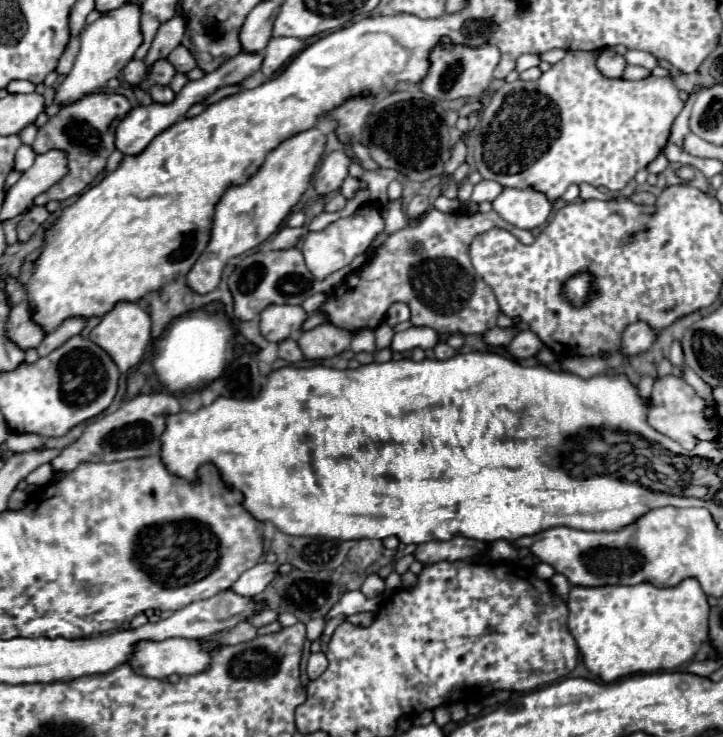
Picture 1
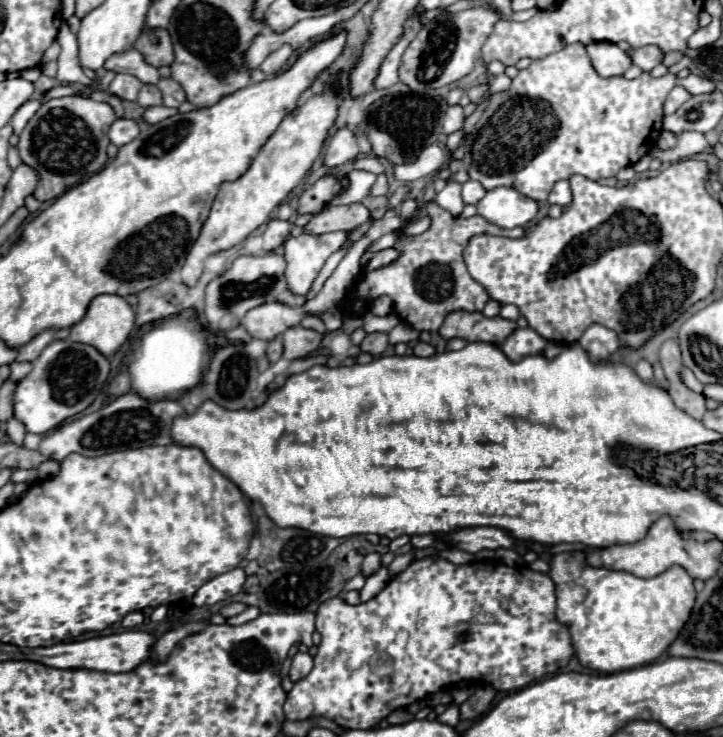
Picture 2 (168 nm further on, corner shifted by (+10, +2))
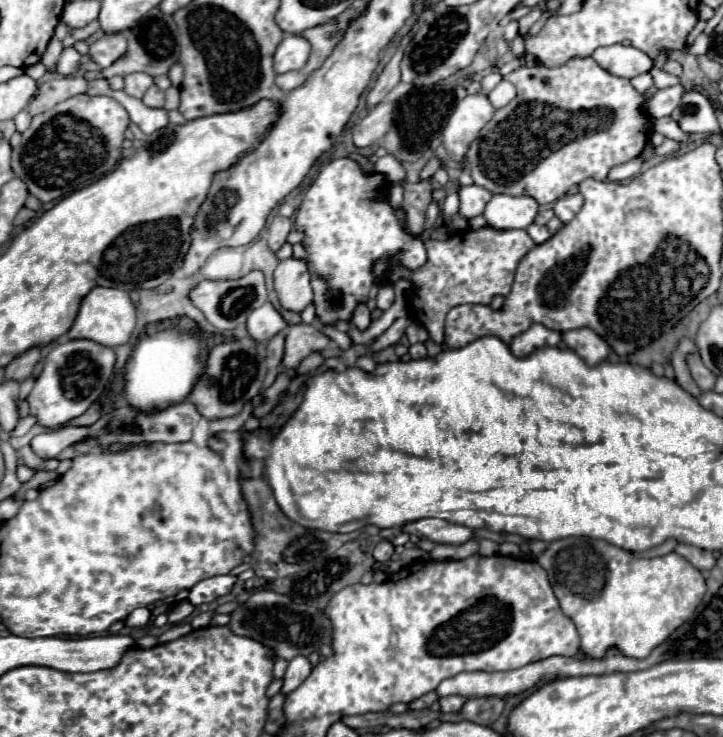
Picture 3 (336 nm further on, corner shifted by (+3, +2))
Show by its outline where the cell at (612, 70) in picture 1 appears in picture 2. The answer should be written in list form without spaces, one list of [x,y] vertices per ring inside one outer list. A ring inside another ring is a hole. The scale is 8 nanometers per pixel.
[[[600,41],[600,43],[588,45],[586,49],[588,49],[588,55],[590,55],[590,59],[592,59],[594,69],[596,69],[602,77],[624,75],[624,71],[632,65],[632,59],[628,57],[628,53],[622,51],[616,43]]]

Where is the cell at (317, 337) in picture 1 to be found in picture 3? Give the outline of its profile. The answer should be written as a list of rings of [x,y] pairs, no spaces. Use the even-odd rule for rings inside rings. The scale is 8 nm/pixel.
[[[291,325],[287,327],[287,339],[285,339],[285,367],[297,367],[301,359],[315,351],[323,351],[329,345],[329,337],[323,335],[315,325]]]

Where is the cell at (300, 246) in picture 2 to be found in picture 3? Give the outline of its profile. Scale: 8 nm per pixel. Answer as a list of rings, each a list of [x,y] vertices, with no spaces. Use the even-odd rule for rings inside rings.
[[[289,257],[275,269],[275,291],[285,309],[303,311],[313,301],[311,273],[305,259]]]

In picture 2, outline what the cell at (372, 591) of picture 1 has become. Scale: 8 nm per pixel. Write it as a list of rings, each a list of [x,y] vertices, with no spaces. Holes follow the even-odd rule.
[[[368,553],[368,555],[364,557],[364,563],[362,563],[362,573],[364,573],[364,577],[372,575],[374,571],[378,571],[378,567],[380,567],[380,553]]]

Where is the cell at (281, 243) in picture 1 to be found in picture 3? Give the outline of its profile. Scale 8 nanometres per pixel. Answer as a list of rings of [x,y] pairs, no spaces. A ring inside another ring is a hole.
[[[275,215],[269,223],[269,229],[265,233],[265,239],[269,243],[269,249],[273,251],[279,251],[281,245],[287,241],[287,235],[289,231],[293,229],[293,221],[287,219],[287,217],[281,217],[281,215]]]

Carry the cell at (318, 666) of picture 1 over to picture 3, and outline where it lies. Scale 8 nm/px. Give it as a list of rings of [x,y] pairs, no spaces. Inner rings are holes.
[[[297,655],[295,659],[289,661],[289,667],[285,671],[285,681],[283,681],[283,693],[291,693],[295,691],[307,677],[309,673],[313,671],[313,665],[309,663],[309,659],[305,655]]]

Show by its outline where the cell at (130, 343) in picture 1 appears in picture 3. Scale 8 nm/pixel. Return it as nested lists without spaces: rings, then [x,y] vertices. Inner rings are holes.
[[[95,287],[81,303],[79,315],[67,333],[69,339],[91,339],[95,343],[101,343],[105,347],[117,347],[125,345],[135,329],[135,305],[127,291],[121,289],[107,289],[107,287]]]

